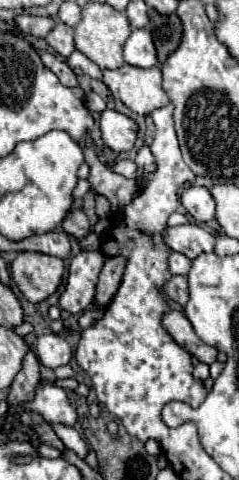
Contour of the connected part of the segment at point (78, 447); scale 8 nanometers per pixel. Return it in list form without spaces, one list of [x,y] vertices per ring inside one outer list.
[[[53,426],[53,430],[55,430],[55,434],[63,440],[63,444],[69,448],[69,450],[73,450],[81,460],[89,454],[89,448],[87,448],[87,444],[83,442],[83,438],[79,436],[79,432],[75,430],[75,428],[69,428],[69,426]]]

